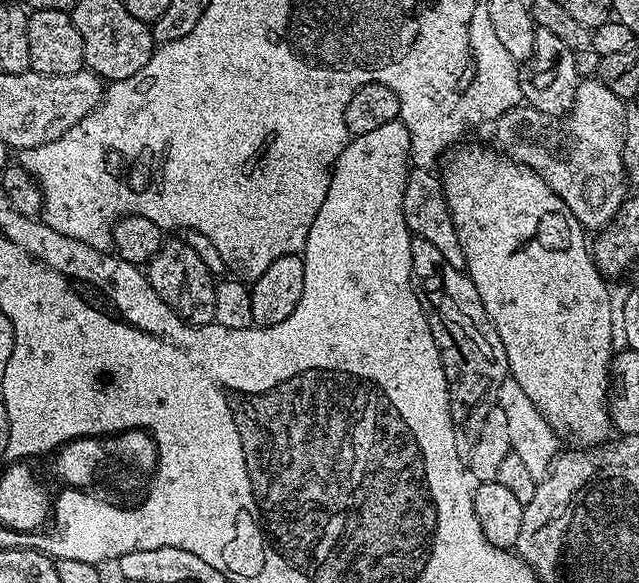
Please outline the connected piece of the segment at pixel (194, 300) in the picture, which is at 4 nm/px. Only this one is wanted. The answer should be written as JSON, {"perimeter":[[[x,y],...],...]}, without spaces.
{"perimeter":[[[173,236],[162,241],[159,252],[150,260],[147,267],[147,277],[151,288],[178,314],[183,321],[192,326],[212,326],[216,323],[215,316],[215,275],[199,260],[199,252],[187,244],[184,237]]]}

